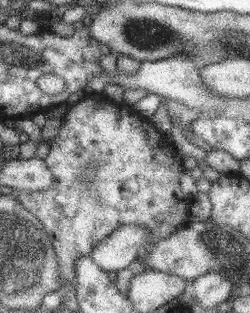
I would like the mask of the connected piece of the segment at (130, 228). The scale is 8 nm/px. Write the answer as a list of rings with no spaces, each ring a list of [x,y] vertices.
[[[125,224],[100,240],[88,256],[105,273],[118,273],[138,258],[146,240],[145,228],[139,224]]]

